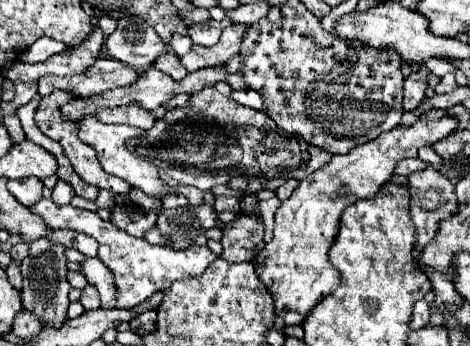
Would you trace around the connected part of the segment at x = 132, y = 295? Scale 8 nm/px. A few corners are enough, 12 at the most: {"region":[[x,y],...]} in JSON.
{"region":[[49,198],[29,206],[51,228],[99,242],[115,274],[117,308],[131,310],[217,258],[193,244],[175,252]]}

